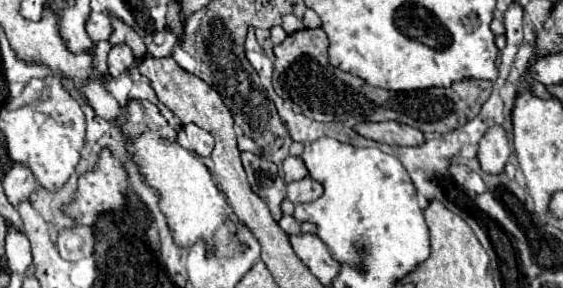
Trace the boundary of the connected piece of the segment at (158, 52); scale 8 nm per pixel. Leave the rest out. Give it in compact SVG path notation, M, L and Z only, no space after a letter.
M165 27L161 31L155 31L153 35L153 43L147 45L147 53L153 55L153 57L165 57L165 55L171 55L171 49L173 45L179 41L177 33L171 29L171 27Z

